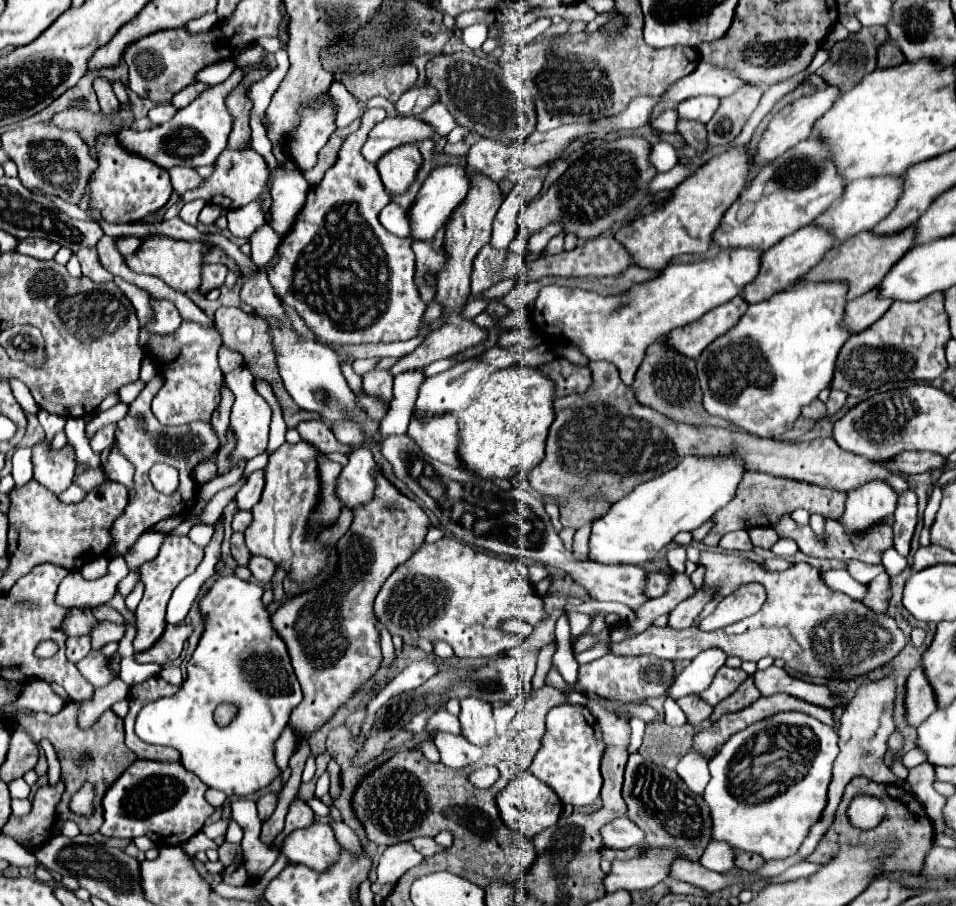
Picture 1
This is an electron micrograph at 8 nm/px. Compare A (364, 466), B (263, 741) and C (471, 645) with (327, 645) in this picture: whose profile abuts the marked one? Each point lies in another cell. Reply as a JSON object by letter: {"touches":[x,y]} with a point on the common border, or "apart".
{"A":{"touches":[373,489]},"B":{"touches":[291,666]},"C":{"touches":[391,574]}}

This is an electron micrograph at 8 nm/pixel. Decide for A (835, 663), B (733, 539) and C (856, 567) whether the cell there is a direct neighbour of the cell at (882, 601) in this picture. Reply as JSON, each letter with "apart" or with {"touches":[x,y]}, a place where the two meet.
{"A":{"touches":[870,608]},"B":"apart","C":{"touches":[876,576]}}

